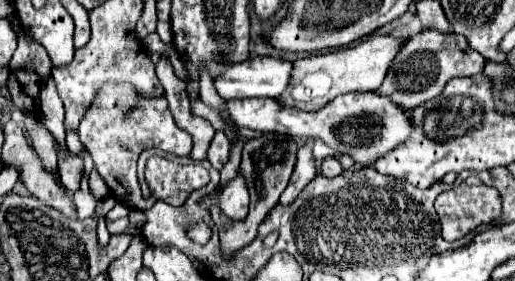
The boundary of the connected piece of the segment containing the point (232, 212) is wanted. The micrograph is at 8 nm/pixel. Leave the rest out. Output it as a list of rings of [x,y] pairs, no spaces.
[[[237,175],[227,187],[221,189],[221,193],[211,193],[203,205],[211,207],[213,201],[219,203],[221,211],[229,219],[245,219],[249,211],[249,191],[245,189],[245,181],[241,181],[241,175]]]

